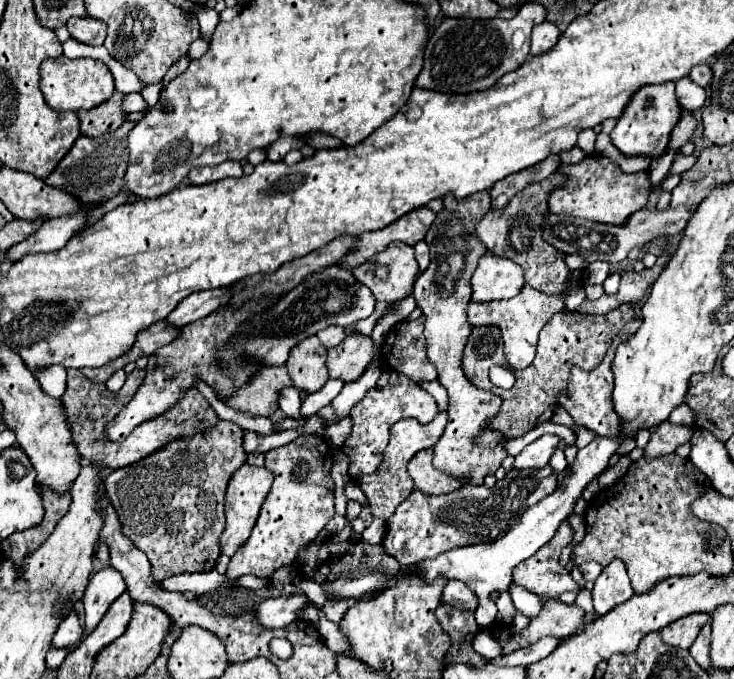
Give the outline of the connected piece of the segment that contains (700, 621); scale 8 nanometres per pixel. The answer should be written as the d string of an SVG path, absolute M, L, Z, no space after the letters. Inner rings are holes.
M692 613L686 617L680 617L676 623L670 623L660 631L660 635L666 639L668 645L676 645L682 649L688 649L694 639L698 637L700 629L710 621L708 613Z

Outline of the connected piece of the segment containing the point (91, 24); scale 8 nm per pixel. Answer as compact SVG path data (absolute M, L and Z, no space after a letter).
M72 17L66 27L76 41L86 45L102 45L106 39L106 23L94 17Z

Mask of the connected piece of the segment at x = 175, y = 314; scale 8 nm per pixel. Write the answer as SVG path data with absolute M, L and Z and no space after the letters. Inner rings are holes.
M210 289L210 291L198 291L196 295L188 295L188 299L180 301L180 307L172 311L172 315L166 319L178 327L184 327L192 321L198 321L220 307L228 305L232 299L232 291L226 289Z

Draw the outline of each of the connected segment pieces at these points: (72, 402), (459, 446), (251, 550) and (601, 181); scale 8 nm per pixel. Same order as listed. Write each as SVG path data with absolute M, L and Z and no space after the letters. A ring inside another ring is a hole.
M134 369L128 375L124 387L118 393L110 393L104 383L94 383L94 381L86 379L80 371L68 371L68 387L66 387L66 393L62 397L62 403L64 403L66 415L68 415L68 425L72 429L74 445L78 447L78 453L84 459L100 463L100 465L108 465L110 469L120 469L120 467L132 465L132 463L136 463L136 461L152 455L154 451L158 451L160 447L168 445L174 439L186 439L190 435L204 433L204 431L212 429L218 423L218 415L214 413L214 409L210 407L210 403L206 401L206 397L198 389L192 387L192 391L188 391L188 395L184 395L184 399L172 411L156 417L154 421L142 423L122 443L110 443L110 441L106 441L106 437L104 437L106 423L116 413L120 413L122 407L134 397L136 389L144 381L144 375L146 373L142 369Z
M480 191L480 195L468 195L466 199L444 199L444 211L436 215L432 223L426 243L430 247L432 263L428 271L424 271L416 283L412 295L416 297L418 307L422 309L426 323L424 323L424 337L428 347L428 357L438 369L438 381L446 387L450 405L448 405L448 425L442 433L440 441L434 445L434 465L452 475L464 477L470 475L472 485L484 483L486 475L494 475L500 467L502 459L508 455L504 449L506 437L496 431L484 431L484 421L496 415L500 409L500 397L480 391L464 379L460 369L460 359L464 351L464 343L472 333L472 327L466 319L466 307L470 303L470 277L476 269L478 259L488 251L486 245L476 235L478 221L490 209L490 193ZM478 439L478 443L474 443Z
M300 437L294 439L292 443L268 451L266 453L266 469L270 469L276 477L272 483L272 489L262 505L260 517L252 529L252 535L248 537L248 541L232 555L228 569L224 573L226 581L224 585L220 585L214 591L208 591L204 595L198 595L198 599L206 597L206 595L222 595L224 591L234 587L234 581L240 579L242 575L258 575L258 577L272 577L280 567L288 567L296 561L296 553L300 551L300 547L308 545L312 539L316 539L316 535L326 527L326 523L334 517L334 483L330 477L330 469L332 469L332 457L330 457L330 445L328 443L316 443L318 439L314 437Z
M588 155L576 165L560 165L560 171L568 171L568 183L550 195L550 213L572 215L590 219L594 223L624 225L628 217L646 207L650 197L648 171L624 173L616 163L602 155Z

